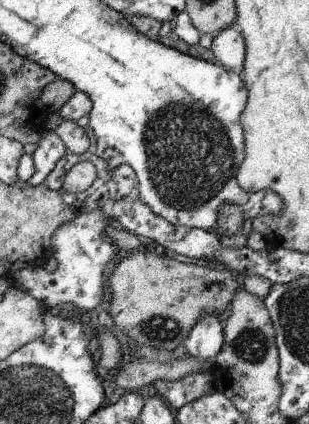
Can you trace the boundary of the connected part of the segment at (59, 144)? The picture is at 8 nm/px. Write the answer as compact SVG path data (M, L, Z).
M45 129L43 139L40 139L35 151L32 152L36 170L33 172L33 177L26 182L33 187L44 184L45 179L52 173L53 167L56 167L57 161L60 161L66 152L68 148L65 147L64 140L57 133Z

